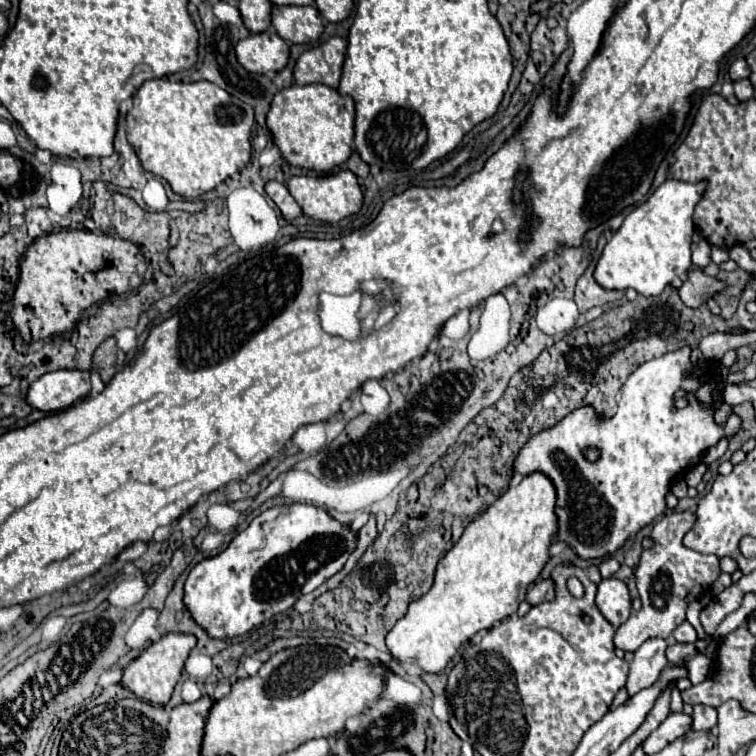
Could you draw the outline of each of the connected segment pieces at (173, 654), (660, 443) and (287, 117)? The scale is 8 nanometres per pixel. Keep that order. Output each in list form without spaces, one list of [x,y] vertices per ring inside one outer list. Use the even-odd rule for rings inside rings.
[[[166,633],[162,635],[158,641],[150,643],[138,659],[134,659],[122,677],[122,685],[128,687],[136,697],[152,703],[152,705],[166,705],[172,697],[172,691],[176,687],[176,683],[180,681],[180,675],[184,671],[184,663],[190,655],[190,651],[196,645],[196,637],[194,635],[186,635],[186,633]]]
[[[682,347],[676,351],[670,351],[658,359],[642,363],[622,385],[622,395],[618,403],[618,413],[614,417],[602,417],[596,413],[592,405],[582,405],[574,411],[570,411],[566,417],[562,417],[554,427],[544,429],[536,435],[532,435],[526,445],[520,449],[514,471],[524,473],[520,469],[550,469],[546,475],[556,487],[556,515],[558,515],[558,531],[554,535],[554,541],[562,541],[574,549],[574,553],[580,559],[596,561],[602,557],[608,557],[616,553],[630,535],[636,535],[640,529],[650,525],[658,515],[666,513],[666,495],[670,493],[670,485],[676,479],[682,479],[688,469],[698,465],[706,451],[714,447],[722,437],[732,439],[742,429],[742,419],[730,411],[724,427],[716,423],[714,419],[714,405],[704,405],[696,399],[696,389],[702,385],[708,385],[714,377],[714,363],[706,365],[706,371],[696,375],[692,373],[694,365],[690,361],[690,347]],[[678,389],[686,391],[688,405],[684,409],[672,411],[674,393]],[[586,449],[598,449],[600,457],[596,461],[590,461],[584,451]]]
[[[292,85],[274,95],[274,103],[266,117],[266,125],[272,131],[274,145],[282,151],[290,165],[330,171],[344,163],[352,153],[354,143],[354,99],[340,95],[328,85]]]

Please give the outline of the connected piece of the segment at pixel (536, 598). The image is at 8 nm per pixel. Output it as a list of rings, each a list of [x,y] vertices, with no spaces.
[[[544,579],[544,581],[538,581],[538,583],[528,587],[526,601],[530,605],[538,605],[538,603],[552,601],[552,599],[554,599],[554,583],[552,583],[552,579]]]

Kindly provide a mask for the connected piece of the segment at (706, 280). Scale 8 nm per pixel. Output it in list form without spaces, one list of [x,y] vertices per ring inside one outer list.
[[[690,271],[686,283],[678,289],[680,299],[688,305],[688,307],[700,307],[706,303],[706,299],[710,299],[716,291],[724,289],[724,283],[718,281],[716,277],[710,277],[706,273],[698,271]]]

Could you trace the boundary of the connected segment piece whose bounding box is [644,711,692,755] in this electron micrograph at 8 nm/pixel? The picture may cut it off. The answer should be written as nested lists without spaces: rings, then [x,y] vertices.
[[[684,711],[670,713],[644,741],[646,755],[654,755],[654,753],[662,751],[668,743],[672,743],[674,739],[688,733],[690,727],[692,727],[692,715],[686,715]]]

